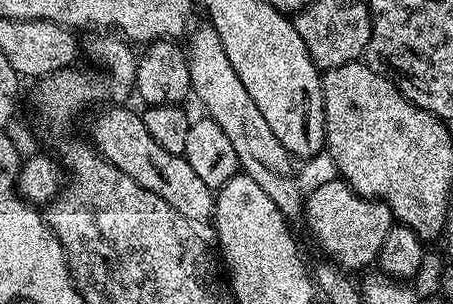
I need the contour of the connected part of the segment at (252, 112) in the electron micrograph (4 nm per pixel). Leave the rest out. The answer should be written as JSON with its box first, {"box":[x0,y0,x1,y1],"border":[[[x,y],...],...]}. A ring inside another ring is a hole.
{"box":[187,23,303,218],"border":[[[208,23],[194,24],[187,34],[187,56],[189,59],[189,74],[191,75],[191,93],[199,104],[205,108],[204,116],[210,121],[219,123],[223,135],[231,139],[231,147],[235,147],[237,164],[240,172],[247,174],[264,193],[271,198],[271,203],[279,207],[285,218],[300,218],[303,213],[303,194],[297,185],[294,158],[275,139],[267,119],[255,107],[255,99],[247,95],[247,87],[243,87],[239,75],[235,75],[235,67],[231,67],[231,59],[227,59],[227,51],[223,51],[223,43]]]}

